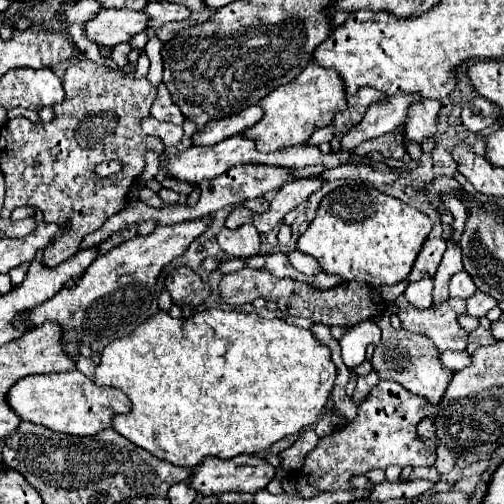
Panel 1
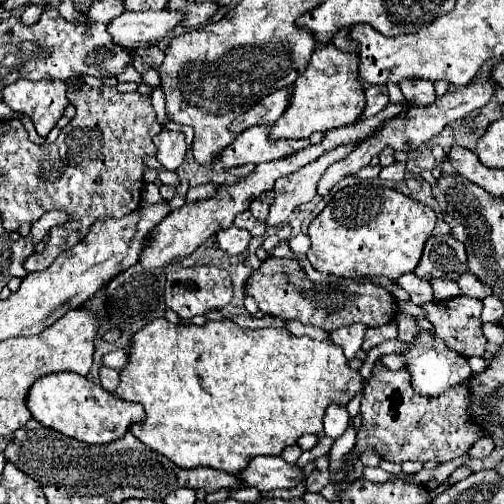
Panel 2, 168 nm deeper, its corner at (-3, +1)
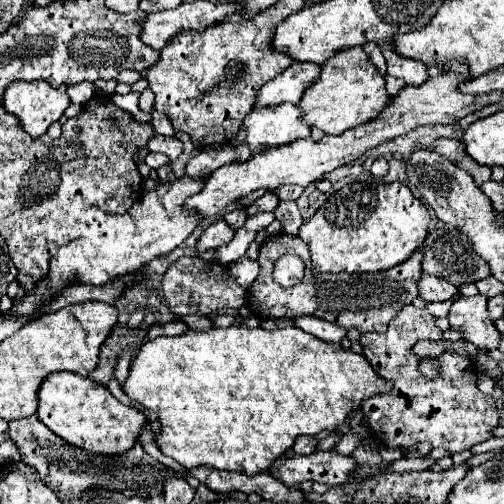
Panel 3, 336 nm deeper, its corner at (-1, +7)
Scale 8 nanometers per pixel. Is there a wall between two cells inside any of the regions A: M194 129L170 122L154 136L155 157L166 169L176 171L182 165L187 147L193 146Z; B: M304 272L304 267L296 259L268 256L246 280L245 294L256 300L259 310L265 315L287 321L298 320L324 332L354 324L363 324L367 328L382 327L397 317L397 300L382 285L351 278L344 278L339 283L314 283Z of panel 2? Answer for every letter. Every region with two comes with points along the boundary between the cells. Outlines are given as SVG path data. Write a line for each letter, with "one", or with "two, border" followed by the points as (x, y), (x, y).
A: two, border (165, 128), (180, 131), (184, 135), (184, 142), (187, 146)
B: one

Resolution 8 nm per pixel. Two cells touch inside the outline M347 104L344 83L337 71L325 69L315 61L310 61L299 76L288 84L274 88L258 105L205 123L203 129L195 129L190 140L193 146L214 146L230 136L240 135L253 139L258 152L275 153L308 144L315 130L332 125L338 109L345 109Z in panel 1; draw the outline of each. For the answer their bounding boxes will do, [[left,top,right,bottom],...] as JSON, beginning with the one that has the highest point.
[[240,61,347,154],[191,105,262,146]]

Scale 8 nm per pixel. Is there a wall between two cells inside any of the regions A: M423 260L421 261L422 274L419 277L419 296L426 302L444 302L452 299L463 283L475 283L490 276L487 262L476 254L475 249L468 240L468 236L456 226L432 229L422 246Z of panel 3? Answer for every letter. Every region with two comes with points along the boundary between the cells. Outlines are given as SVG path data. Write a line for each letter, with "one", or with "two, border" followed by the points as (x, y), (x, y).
A: two, border (422, 272), (439, 276), (457, 287)

